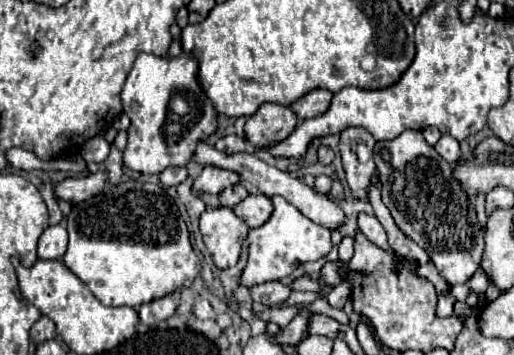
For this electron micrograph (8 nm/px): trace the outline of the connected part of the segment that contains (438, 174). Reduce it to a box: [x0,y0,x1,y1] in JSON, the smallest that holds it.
[373,129,483,285]

